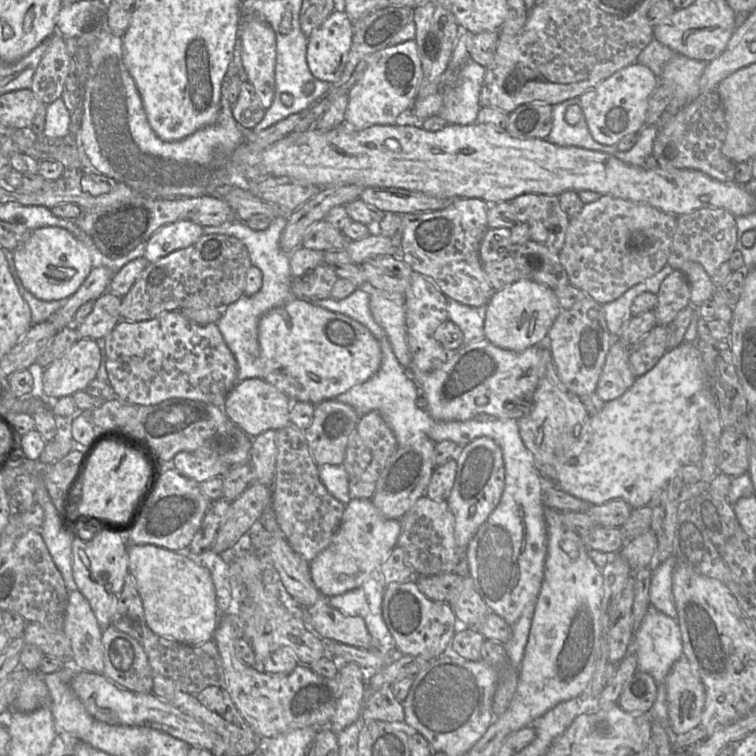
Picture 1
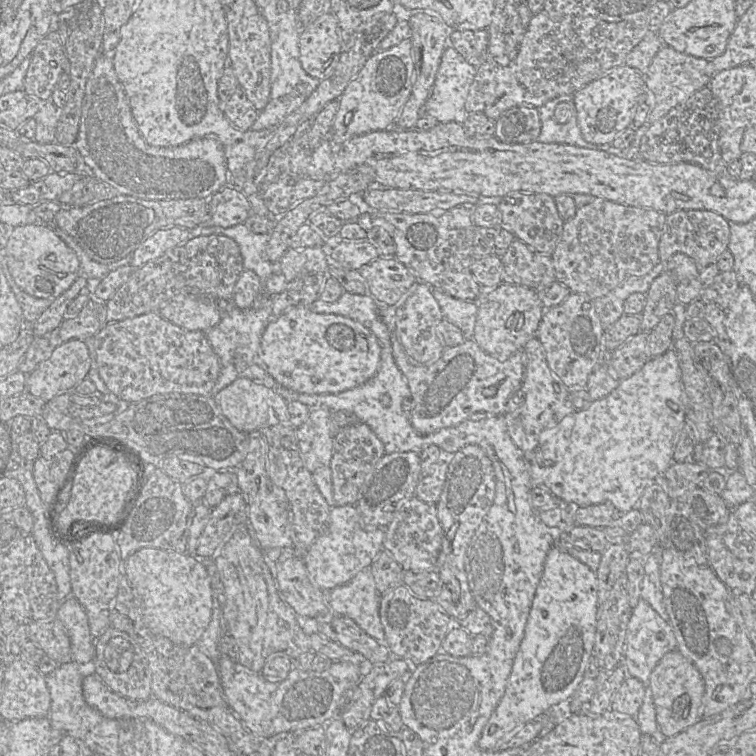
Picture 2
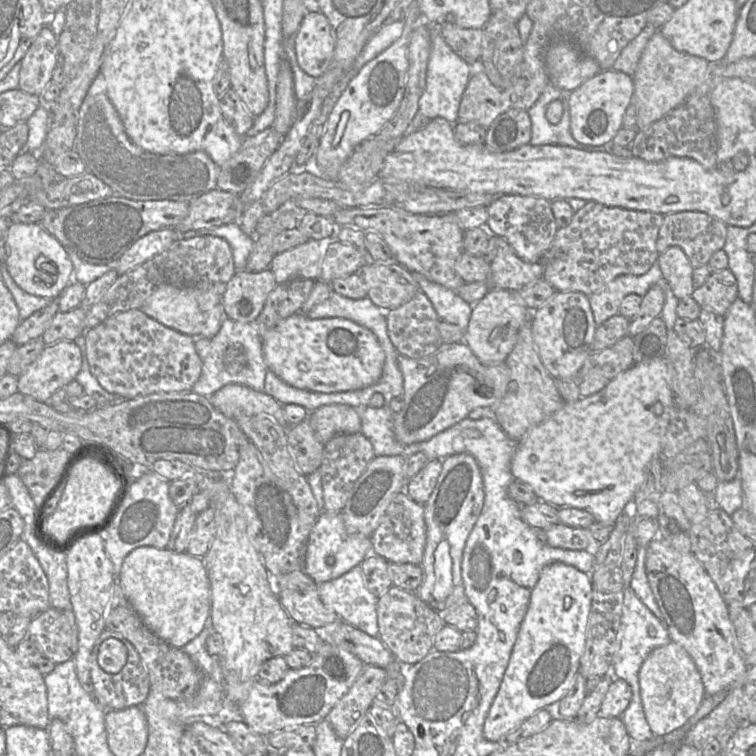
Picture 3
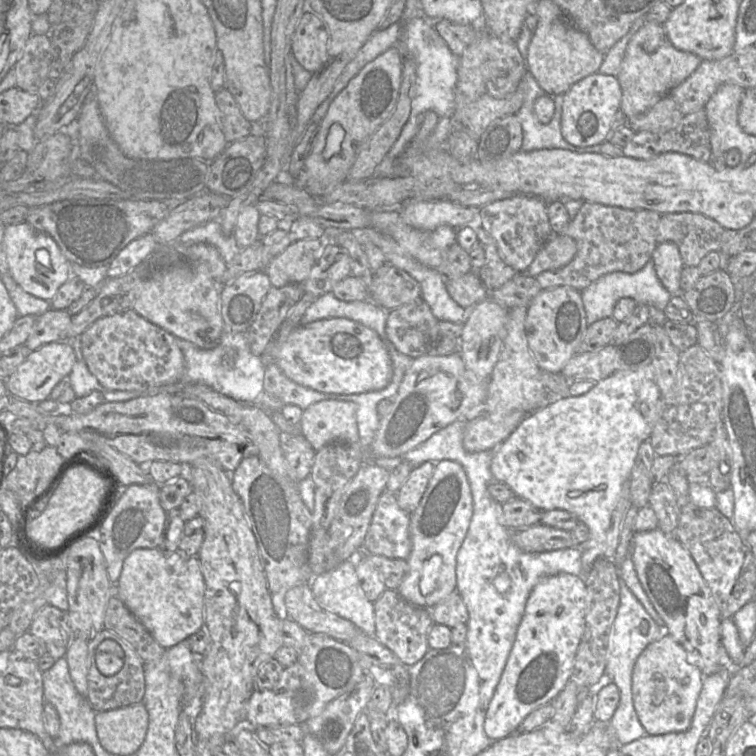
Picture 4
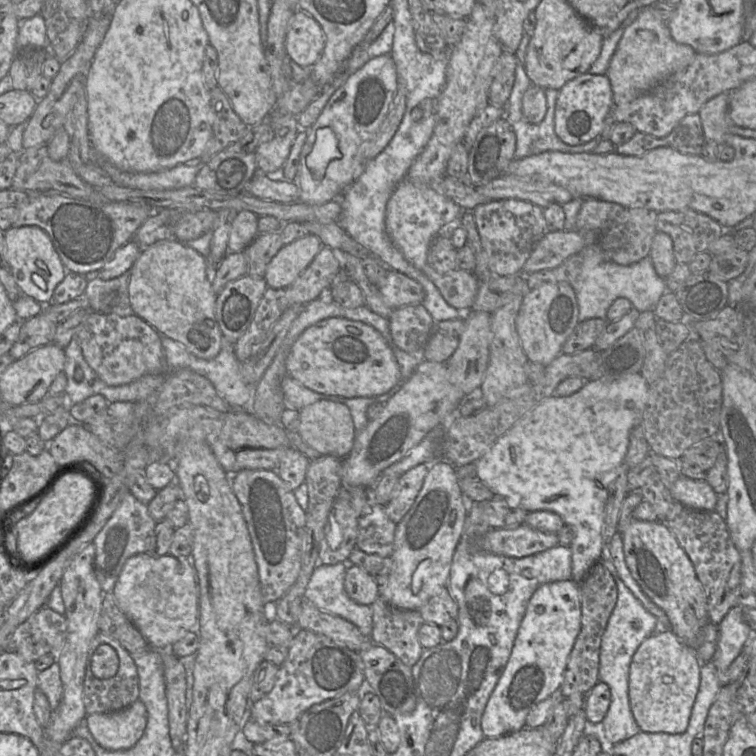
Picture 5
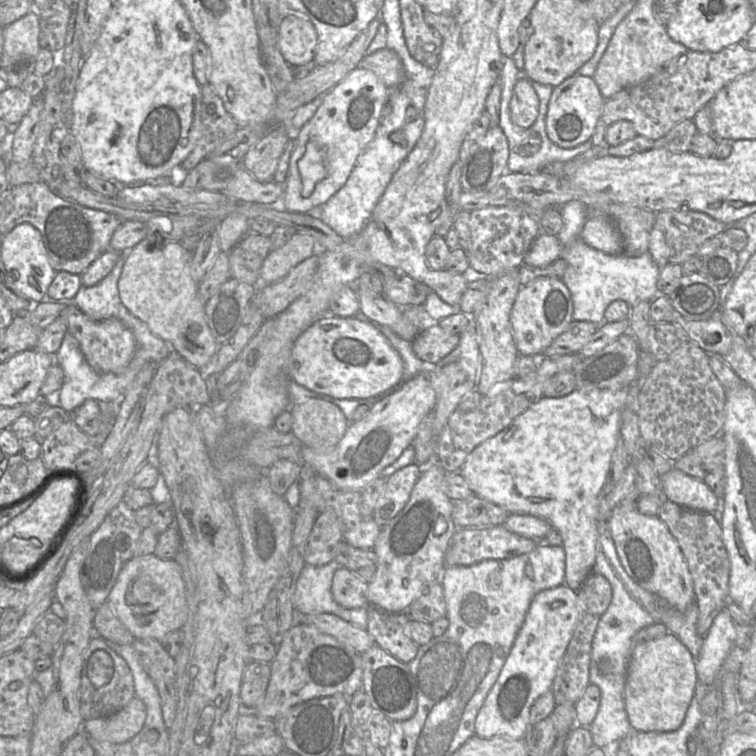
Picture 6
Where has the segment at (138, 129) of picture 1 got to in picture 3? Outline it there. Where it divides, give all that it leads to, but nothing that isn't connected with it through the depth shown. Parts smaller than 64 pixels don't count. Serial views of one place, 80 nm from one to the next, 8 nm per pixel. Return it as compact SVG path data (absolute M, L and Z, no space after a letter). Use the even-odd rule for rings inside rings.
M101 73L95 77L78 113L74 149L89 171L109 185L118 196L132 200L190 201L217 188L219 166L204 151L160 155L134 144L109 99Z

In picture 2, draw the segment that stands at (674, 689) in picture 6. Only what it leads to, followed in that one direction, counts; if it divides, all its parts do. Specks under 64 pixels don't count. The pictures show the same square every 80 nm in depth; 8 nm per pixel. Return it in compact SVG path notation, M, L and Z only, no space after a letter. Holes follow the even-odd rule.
M679 650L665 654L650 674L650 691L660 731L666 737L674 736L699 721L699 710L705 695L705 684L694 664Z

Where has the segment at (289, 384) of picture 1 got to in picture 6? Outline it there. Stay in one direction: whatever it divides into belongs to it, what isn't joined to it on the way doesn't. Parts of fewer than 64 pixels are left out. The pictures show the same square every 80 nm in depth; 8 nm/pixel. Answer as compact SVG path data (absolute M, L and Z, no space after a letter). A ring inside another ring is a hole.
M327 314L320 319L318 319L316 322L314 322L311 326L309 326L295 341L292 350L291 355L289 359L289 376L292 380L296 381L301 386L314 391L316 393L320 394L326 394L332 398L337 399L367 399L372 398L378 395L381 395L382 393L385 393L397 386L399 386L401 382L401 377L403 374L403 362L398 354L398 352L392 347L390 342L387 340L387 338L380 332L377 325L373 324L372 322L363 319L363 318L357 318L357 317L351 317L351 318L341 318L332 316L330 314Z

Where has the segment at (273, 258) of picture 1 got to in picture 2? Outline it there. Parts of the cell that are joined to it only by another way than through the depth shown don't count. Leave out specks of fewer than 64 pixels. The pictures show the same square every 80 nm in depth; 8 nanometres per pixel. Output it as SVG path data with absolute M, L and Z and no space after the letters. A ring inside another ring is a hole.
M245 223L227 228L199 226L190 231L192 237L224 235L233 239L240 248L244 269L255 272L263 283L274 273L280 273L277 263L270 262L266 255L266 245L270 239L270 233L255 233ZM263 289L253 305L248 309L239 309L232 304L224 304L224 313L220 322L206 331L208 341L218 356L220 373L212 389L212 396L238 378L248 378L258 383L273 380L263 365L261 337L272 319L272 297Z

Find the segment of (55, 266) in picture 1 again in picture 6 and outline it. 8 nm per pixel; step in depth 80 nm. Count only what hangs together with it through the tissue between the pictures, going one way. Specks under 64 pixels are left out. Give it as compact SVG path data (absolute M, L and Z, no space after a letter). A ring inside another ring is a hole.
M30 223L17 225L1 239L1 254L10 287L31 303L47 302L47 291L57 272L50 264L39 230Z

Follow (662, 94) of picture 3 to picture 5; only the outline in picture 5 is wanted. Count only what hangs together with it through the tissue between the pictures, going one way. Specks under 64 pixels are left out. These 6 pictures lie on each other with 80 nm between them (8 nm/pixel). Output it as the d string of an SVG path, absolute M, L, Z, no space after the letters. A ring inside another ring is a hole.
M652 7L642 8L636 20L625 28L605 74L611 84L614 105L633 101L668 76L687 67L696 53L690 46L672 39L667 23L653 14Z

